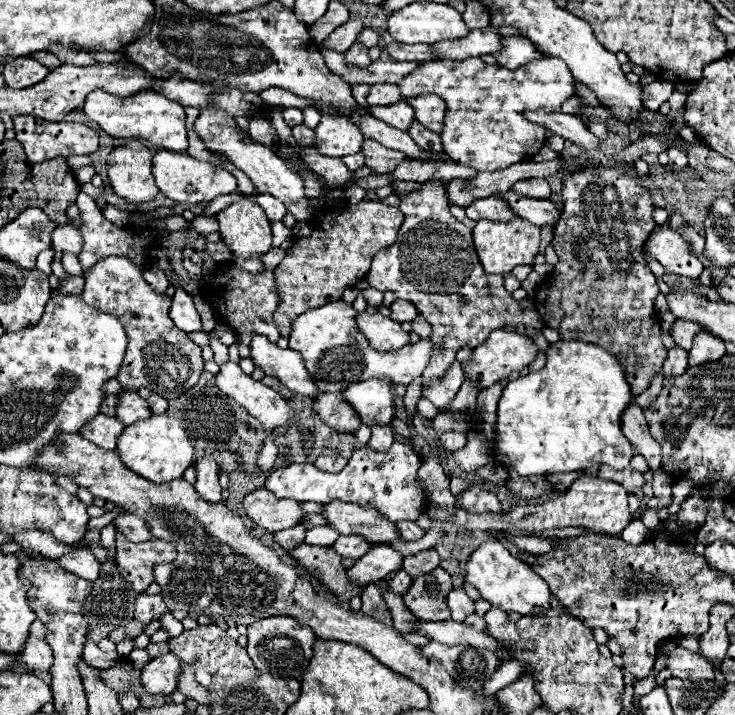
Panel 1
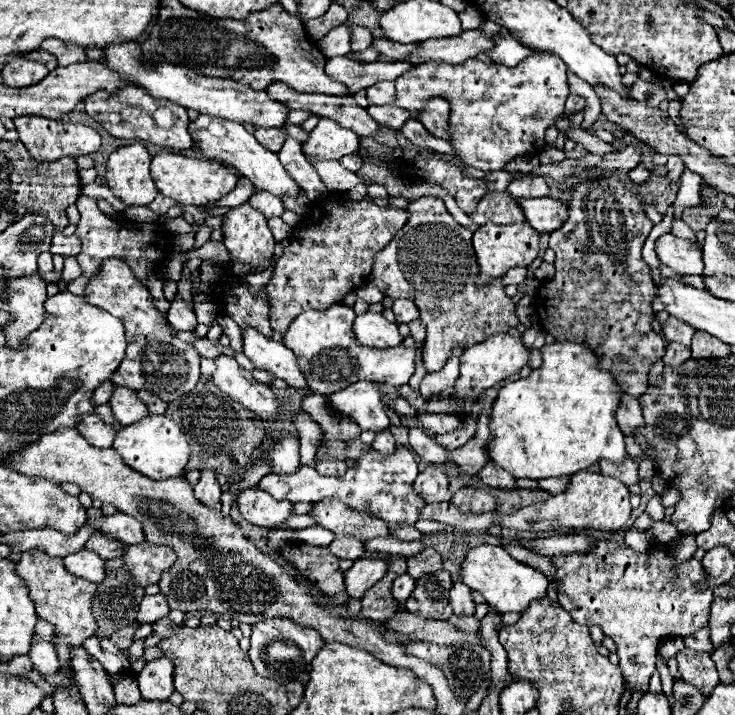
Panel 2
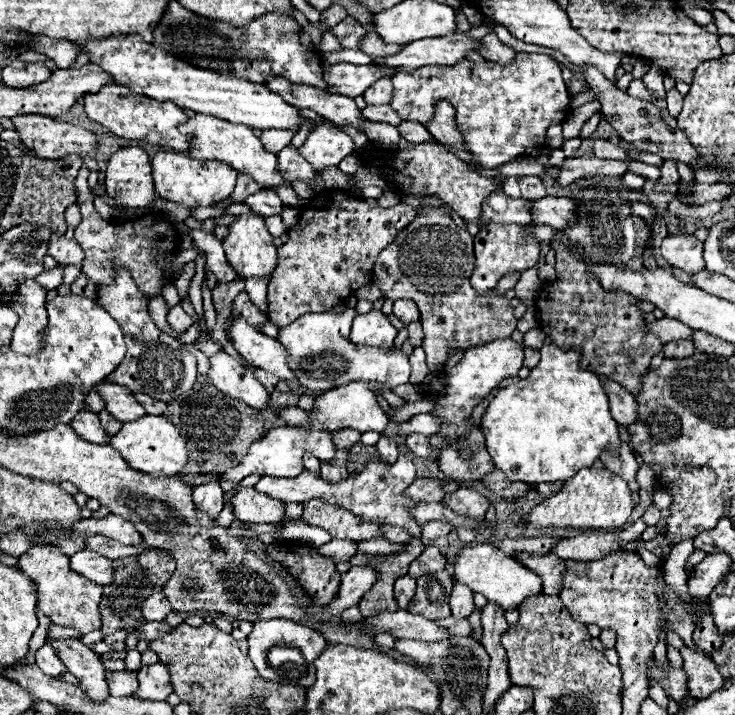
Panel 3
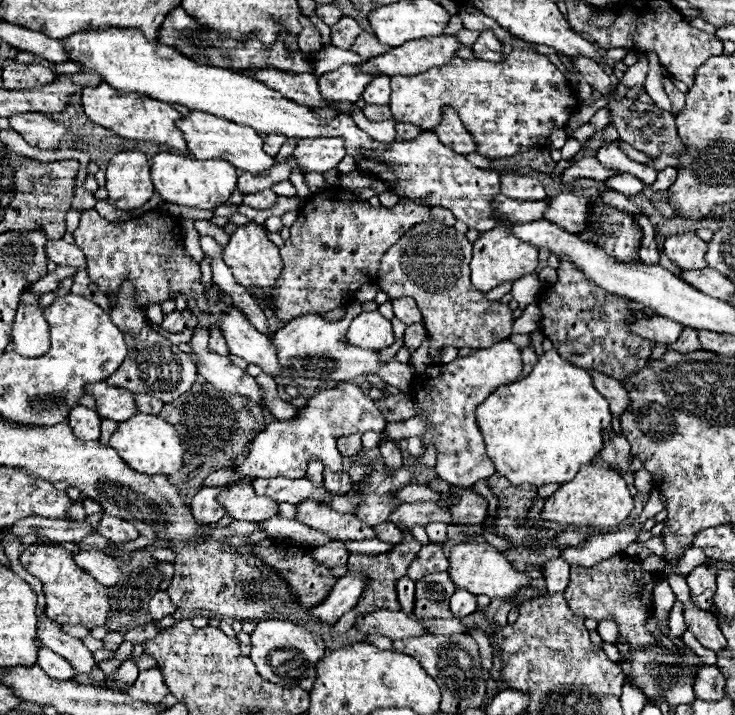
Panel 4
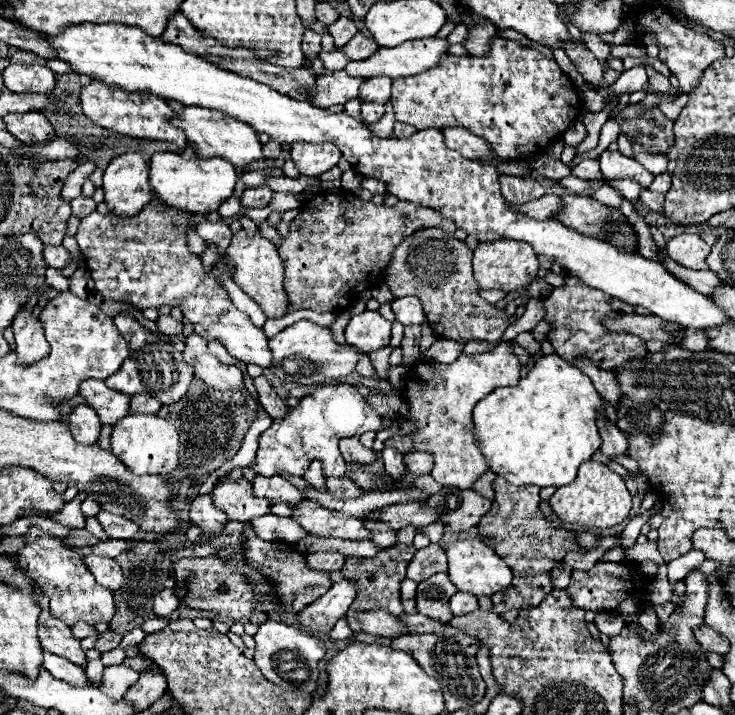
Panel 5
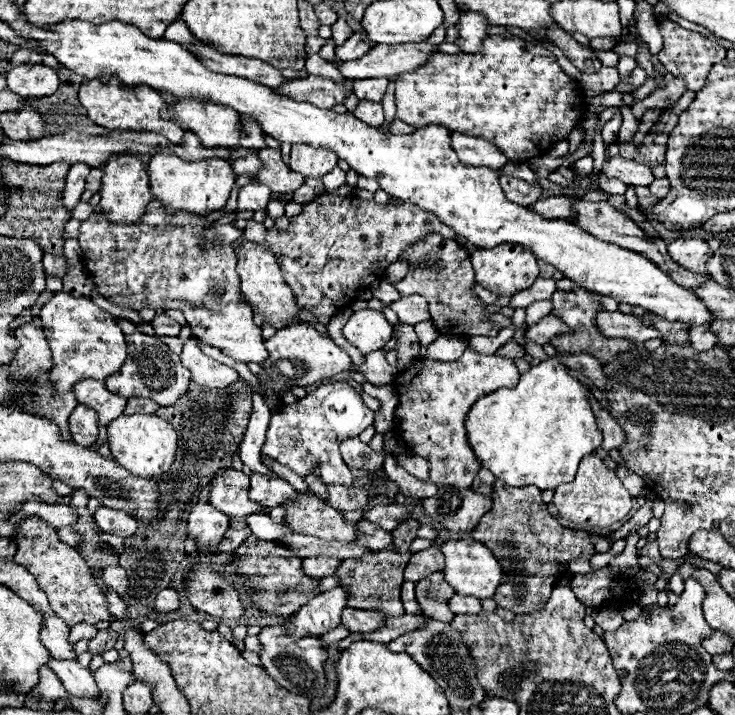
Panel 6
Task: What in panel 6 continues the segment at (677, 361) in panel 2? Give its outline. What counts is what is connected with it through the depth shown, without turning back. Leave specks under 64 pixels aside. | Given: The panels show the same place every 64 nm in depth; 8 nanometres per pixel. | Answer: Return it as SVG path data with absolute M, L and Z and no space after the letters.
M702 324L702 326L692 326L690 328L690 340L692 340L692 348L694 350L712 350L718 346L716 334L710 330L710 324Z

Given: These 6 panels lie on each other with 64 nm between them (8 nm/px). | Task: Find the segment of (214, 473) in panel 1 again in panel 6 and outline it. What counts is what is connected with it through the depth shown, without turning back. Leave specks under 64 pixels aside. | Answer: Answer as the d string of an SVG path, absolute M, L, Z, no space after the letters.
M196 504L188 516L188 536L196 538L200 550L214 548L228 530L228 516L210 504Z

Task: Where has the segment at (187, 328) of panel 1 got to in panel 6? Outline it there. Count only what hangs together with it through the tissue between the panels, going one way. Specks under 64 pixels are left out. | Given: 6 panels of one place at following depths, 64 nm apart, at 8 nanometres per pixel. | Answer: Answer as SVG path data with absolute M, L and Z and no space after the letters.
M166 314L156 316L150 324L152 324L156 336L178 336L178 332L180 332L180 328L182 328L176 320L172 320L172 318L166 316Z

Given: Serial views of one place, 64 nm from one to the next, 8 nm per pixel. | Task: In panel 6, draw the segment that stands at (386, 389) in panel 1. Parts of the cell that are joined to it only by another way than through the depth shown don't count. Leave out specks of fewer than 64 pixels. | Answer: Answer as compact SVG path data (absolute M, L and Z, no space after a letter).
M320 384L308 396L294 404L284 404L270 416L262 454L288 466L302 478L316 474L324 484L352 484L354 476L340 454L340 440L358 436L370 424L374 424L374 412L364 406L360 394L350 384Z

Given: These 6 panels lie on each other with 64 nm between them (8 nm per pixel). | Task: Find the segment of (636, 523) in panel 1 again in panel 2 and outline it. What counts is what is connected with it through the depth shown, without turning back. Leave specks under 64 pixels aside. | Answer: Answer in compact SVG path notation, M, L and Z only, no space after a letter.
M630 528L624 532L624 539L627 546L637 552L646 553L650 548L650 542L647 539L646 532Z

